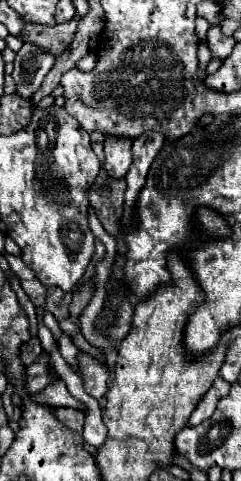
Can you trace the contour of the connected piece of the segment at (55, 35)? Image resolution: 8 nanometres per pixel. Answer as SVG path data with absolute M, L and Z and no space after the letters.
M72 19L68 23L58 23L56 27L32 27L32 25L24 25L24 29L20 31L20 39L24 43L32 43L42 51L48 51L50 55L58 57L68 43L72 41L72 35L76 33L78 21Z

